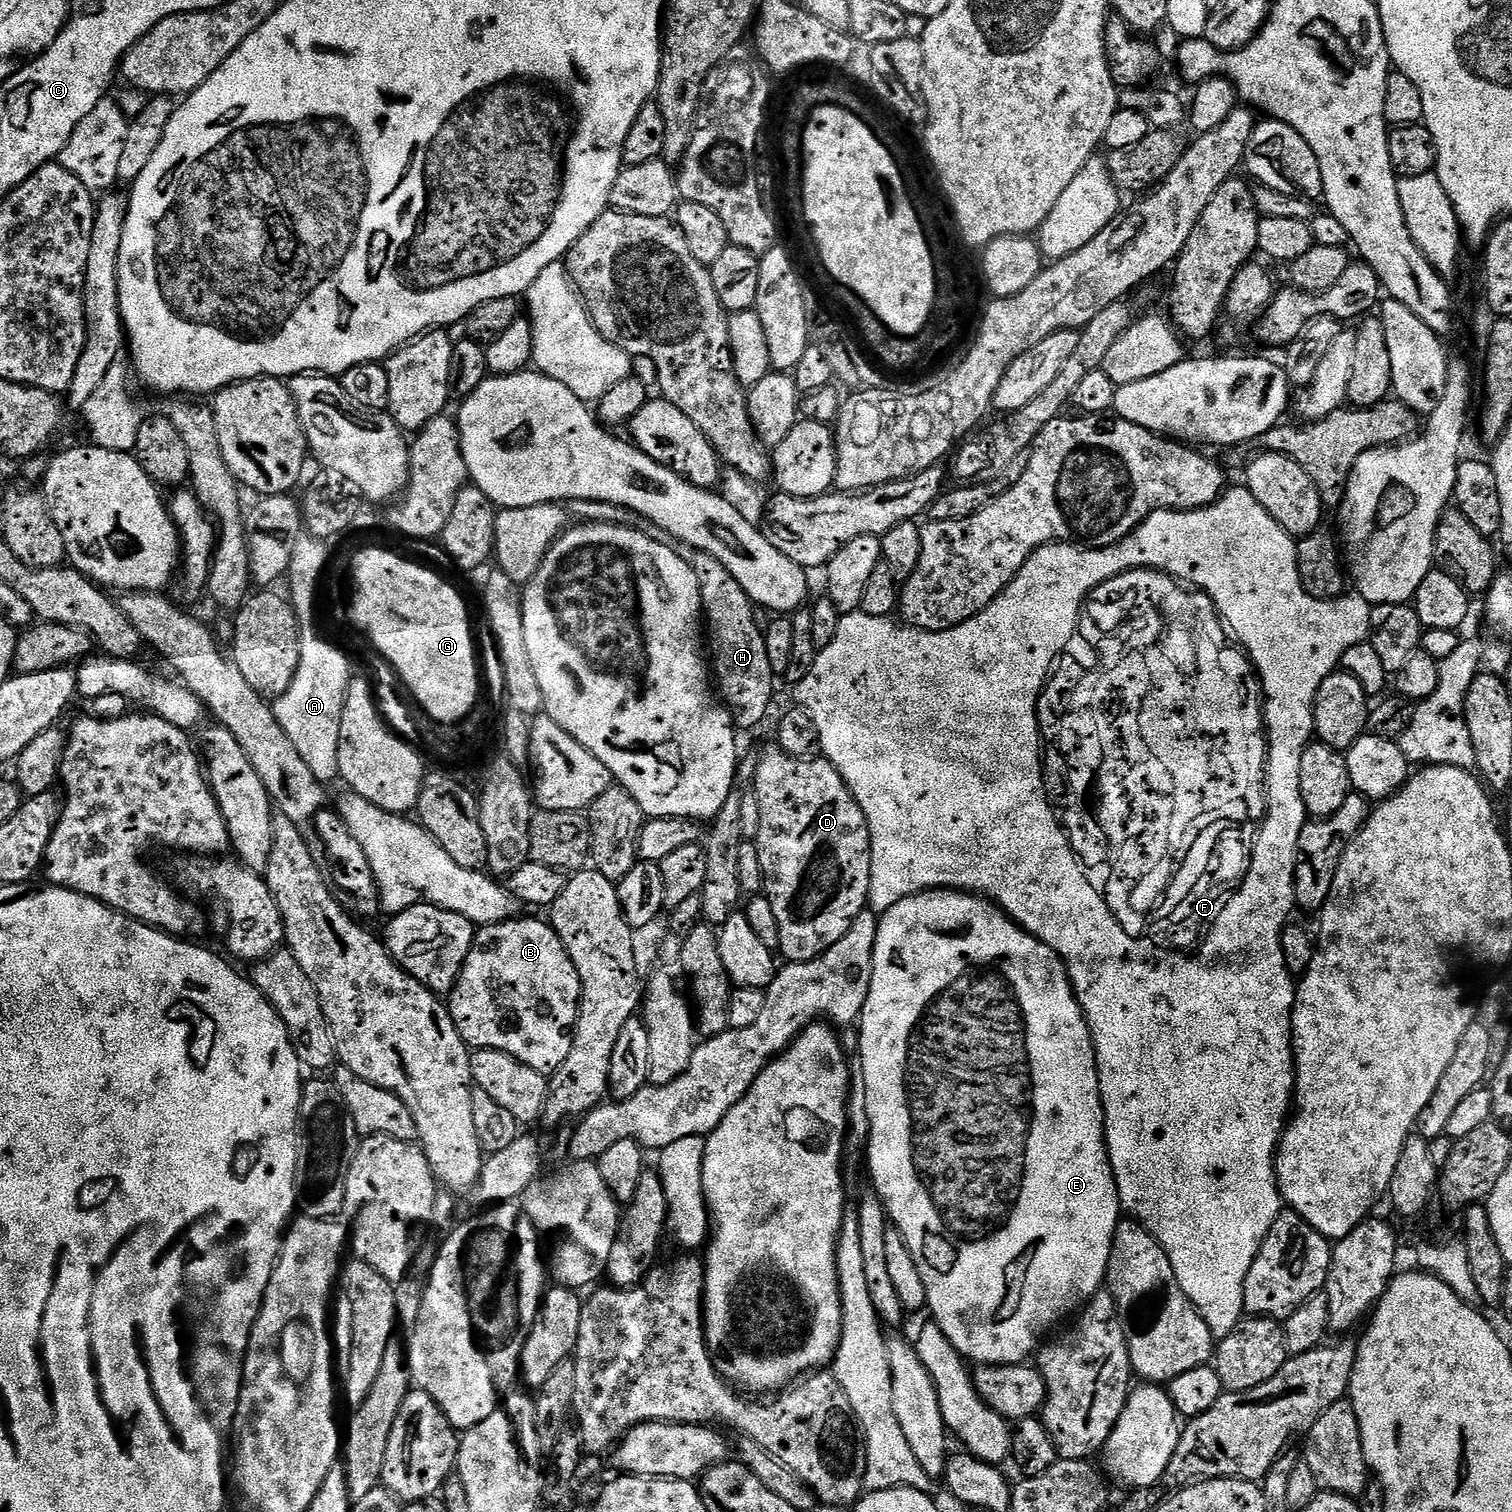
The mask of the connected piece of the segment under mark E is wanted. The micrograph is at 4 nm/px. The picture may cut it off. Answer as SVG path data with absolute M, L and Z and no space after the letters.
M929 890L920 892L917 896L907 896L898 901L890 910L879 917L880 925L874 942L874 974L870 978L870 994L866 998L866 1006L858 1021L860 1028L860 1068L864 1071L864 1108L868 1111L868 1172L872 1175L871 1187L884 1204L891 1227L900 1233L906 1242L914 1264L918 1266L918 1274L922 1274L922 1282L926 1285L926 1308L931 1319L941 1327L943 1334L950 1340L954 1349L958 1350L964 1359L973 1365L981 1364L1022 1364L1041 1347L1044 1335L1055 1324L1060 1324L1068 1315L1079 1313L1092 1296L1101 1291L1108 1275L1110 1250L1114 1242L1116 1228L1122 1219L1122 1209L1118 1190L1114 1182L1114 1170L1110 1166L1108 1146L1104 1137L1104 1103L1100 1097L1098 1082L1098 1066L1096 1051L1088 1023L1084 1017L1084 1008L1078 1002L1076 991L1068 977L1064 961L1050 946L1046 946L1029 932L1025 932L1015 920L990 900L983 899L970 892L955 890Z

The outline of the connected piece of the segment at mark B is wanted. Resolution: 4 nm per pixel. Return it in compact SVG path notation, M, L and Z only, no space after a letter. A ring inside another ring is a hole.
M524 919L504 920L501 924L486 924L473 935L472 949L462 966L460 977L456 979L456 984L447 997L446 1003L448 1005L448 1013L452 1015L454 1026L469 1049L493 1048L499 1052L505 1052L514 1058L518 1058L518 1062L530 1066L530 1070L538 1070L543 1076L551 1078L562 1066L562 1062L566 1062L566 1058L570 1058L572 1034L576 1027L576 1018L580 1015L580 979L578 978L578 970L574 966L570 954L562 946L562 942L558 938L556 931L553 930L551 923L547 919Z

